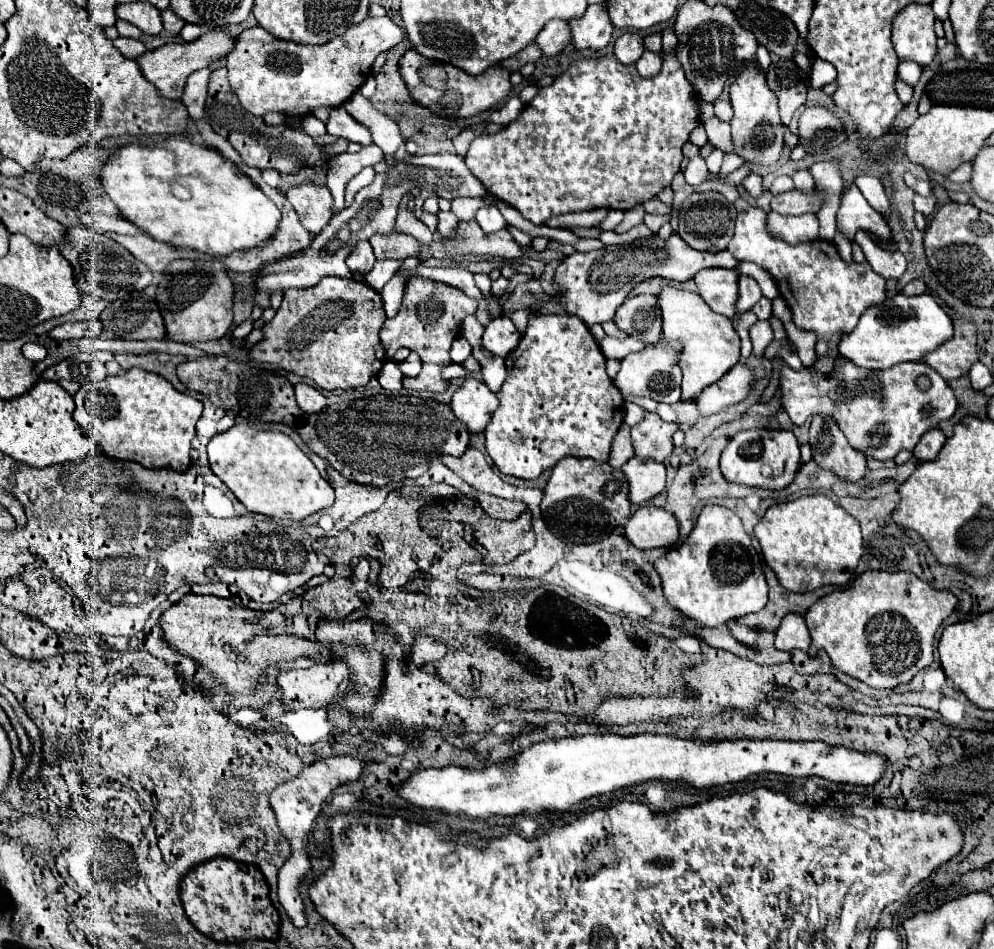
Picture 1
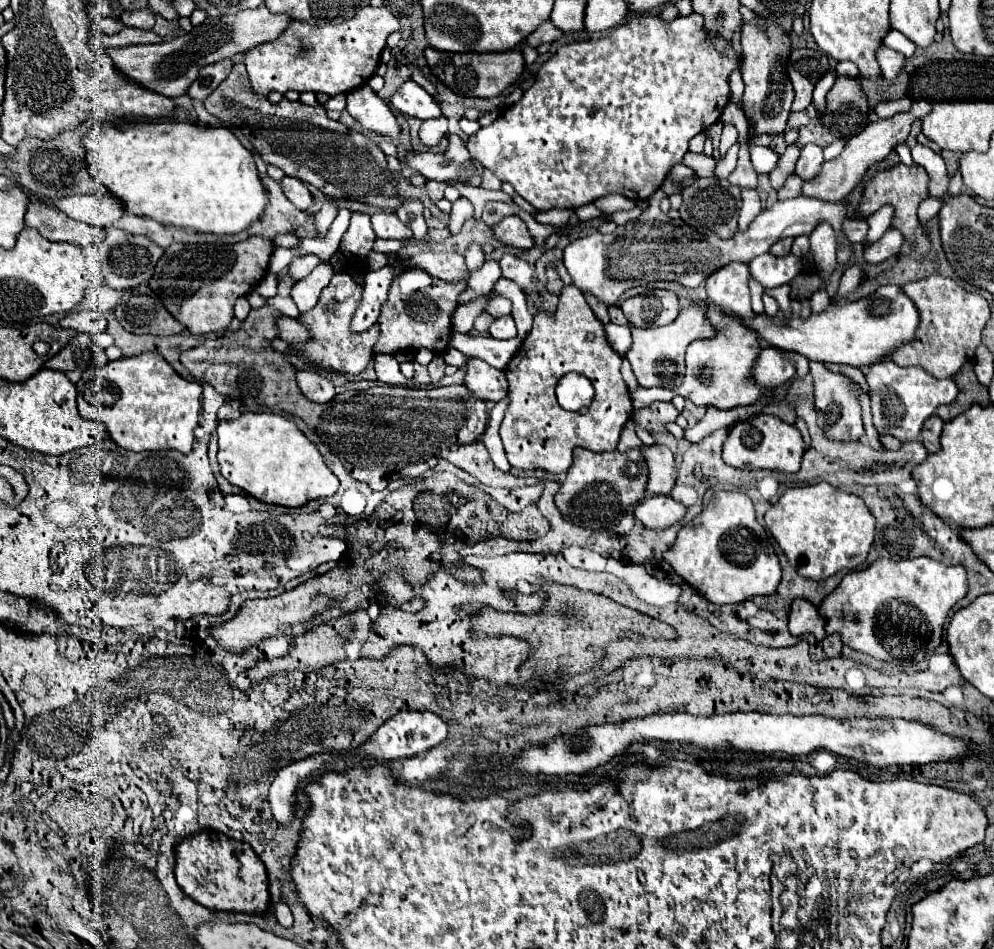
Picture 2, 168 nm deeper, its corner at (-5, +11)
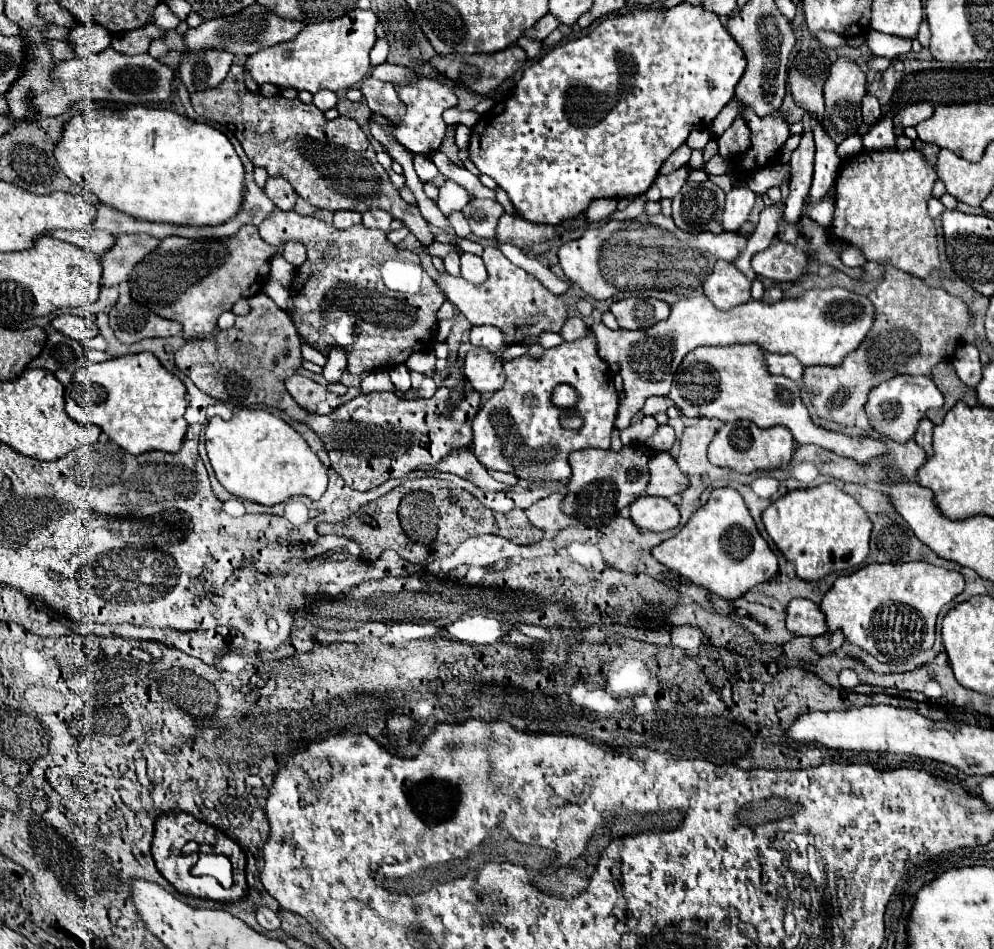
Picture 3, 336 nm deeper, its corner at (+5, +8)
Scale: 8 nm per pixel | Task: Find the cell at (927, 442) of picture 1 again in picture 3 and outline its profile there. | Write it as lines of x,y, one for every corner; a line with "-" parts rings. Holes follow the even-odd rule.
922,419
920,425
918,425
918,431
916,431
916,435
914,435
914,441
926,451
928,457
932,457
932,429
934,429
932,421

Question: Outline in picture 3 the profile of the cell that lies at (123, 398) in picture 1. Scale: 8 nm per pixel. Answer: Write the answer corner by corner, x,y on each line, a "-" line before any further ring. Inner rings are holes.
136,353
78,369
72,381
66,385
66,411
74,421
98,425
112,441
116,441
128,453
140,455
144,451
156,449
176,453
182,447
186,433
184,413
188,403
184,395
186,395
184,383
174,373
166,371
152,353

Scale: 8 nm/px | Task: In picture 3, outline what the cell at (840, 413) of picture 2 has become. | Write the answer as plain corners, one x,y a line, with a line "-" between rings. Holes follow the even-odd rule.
884,265
884,269
884,281
868,295
876,309
876,321
860,347
848,353
842,365
804,367
802,381
806,389
814,393
814,409
820,417
840,425
854,423
858,411
866,405
868,393
880,385
880,381
896,375
930,375
936,363
950,359
956,345
962,343
962,333
970,321
968,307
962,299
930,287
922,279
898,271
892,265

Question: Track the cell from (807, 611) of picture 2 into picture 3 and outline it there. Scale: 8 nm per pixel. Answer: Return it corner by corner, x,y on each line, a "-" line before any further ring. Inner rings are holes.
792,599
786,613
788,613
786,627
794,635
818,637
828,631
824,613
818,609
816,603
812,603
808,599

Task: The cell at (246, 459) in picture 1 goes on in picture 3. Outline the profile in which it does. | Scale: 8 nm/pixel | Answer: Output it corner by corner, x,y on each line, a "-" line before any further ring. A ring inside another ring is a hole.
240,409
228,421
212,417
206,427
206,451
224,489
262,505
276,505
294,495
320,499
328,485
326,467
304,437
264,409

